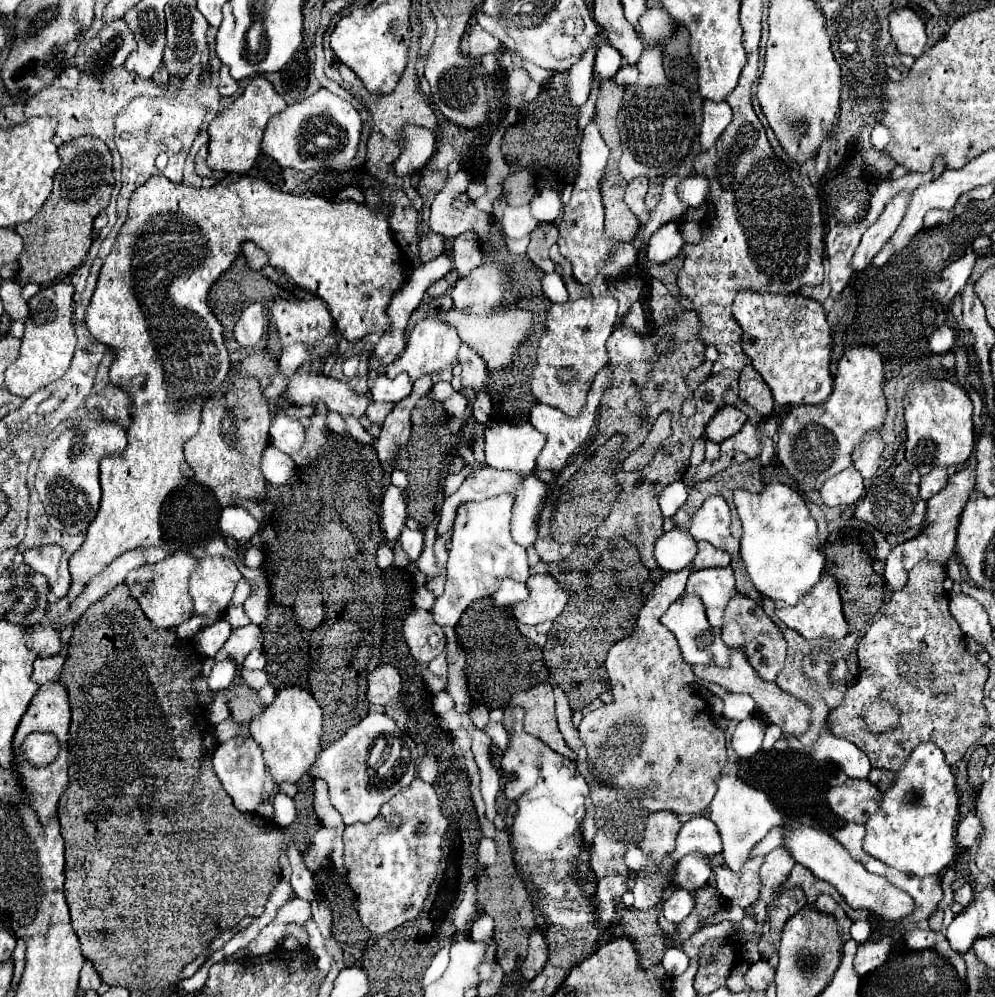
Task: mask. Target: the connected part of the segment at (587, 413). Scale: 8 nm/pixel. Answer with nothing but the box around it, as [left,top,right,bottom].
[530,367,612,471]

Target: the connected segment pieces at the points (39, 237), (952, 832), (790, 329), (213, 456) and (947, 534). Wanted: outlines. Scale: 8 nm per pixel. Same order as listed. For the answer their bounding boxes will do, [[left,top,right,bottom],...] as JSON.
[[14,137,114,285],[864,743,956,875],[732,293,832,405],[184,379,270,508],[884,467,976,591]]

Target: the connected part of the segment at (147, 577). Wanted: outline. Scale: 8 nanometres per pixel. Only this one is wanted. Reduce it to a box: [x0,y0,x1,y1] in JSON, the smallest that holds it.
[126,551,198,629]

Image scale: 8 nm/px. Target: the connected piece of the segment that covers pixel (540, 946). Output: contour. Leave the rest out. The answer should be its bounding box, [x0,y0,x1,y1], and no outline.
[520,929,548,979]

